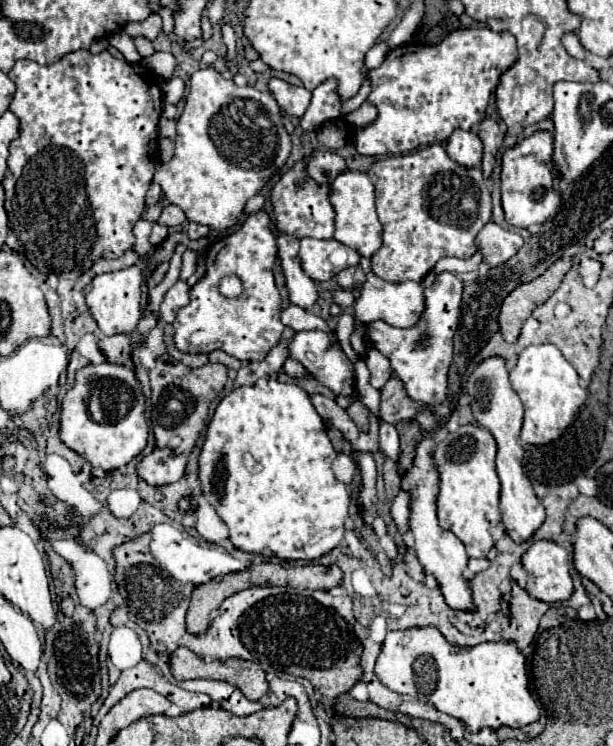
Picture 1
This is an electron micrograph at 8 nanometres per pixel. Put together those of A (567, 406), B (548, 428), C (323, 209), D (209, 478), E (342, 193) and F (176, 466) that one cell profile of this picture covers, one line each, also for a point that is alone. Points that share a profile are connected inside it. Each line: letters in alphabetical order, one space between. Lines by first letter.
A B
C
D
E
F

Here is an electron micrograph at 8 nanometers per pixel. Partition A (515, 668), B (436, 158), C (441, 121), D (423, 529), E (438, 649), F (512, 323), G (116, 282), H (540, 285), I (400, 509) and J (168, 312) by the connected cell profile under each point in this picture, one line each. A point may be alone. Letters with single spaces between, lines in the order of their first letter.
A E
B
C
D
F H
G
I
J

